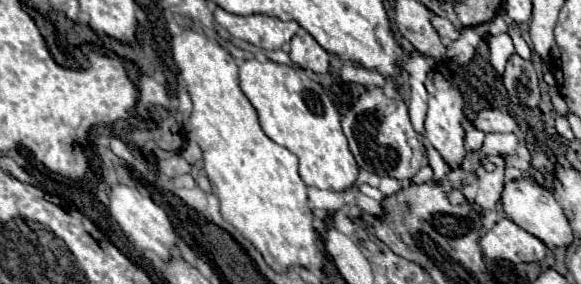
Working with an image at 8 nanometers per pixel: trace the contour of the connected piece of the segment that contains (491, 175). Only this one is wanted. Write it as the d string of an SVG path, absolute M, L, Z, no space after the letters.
M503 158L501 164L497 164L497 168L493 172L485 172L483 168L479 172L483 172L479 176L479 184L477 184L477 198L475 202L479 202L479 206L483 206L483 210L491 210L495 206L495 202L499 200L499 194L503 190Z

